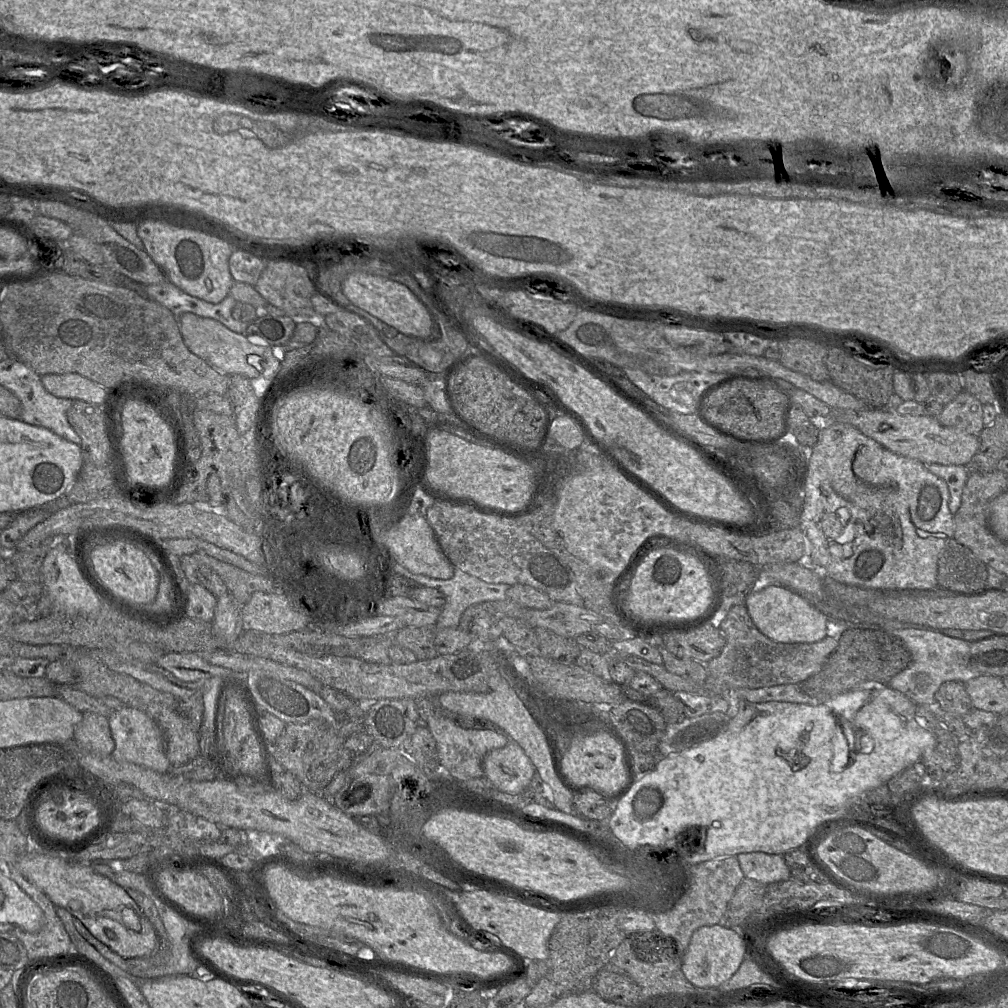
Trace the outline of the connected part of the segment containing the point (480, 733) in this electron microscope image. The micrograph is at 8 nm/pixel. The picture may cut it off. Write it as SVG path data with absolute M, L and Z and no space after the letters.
M443 716L429 718L426 726L436 742L440 768L459 780L483 776L482 761L486 754L494 749L505 747L509 742L506 734L500 734L492 730L472 729L461 726L452 719Z

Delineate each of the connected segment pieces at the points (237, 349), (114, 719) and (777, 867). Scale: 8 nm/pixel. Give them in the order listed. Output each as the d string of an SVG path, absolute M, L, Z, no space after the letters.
M185 312L179 318L179 327L188 349L219 372L227 375L240 374L249 379L271 380L280 370L280 355L276 349L256 341L250 342L245 335L230 330L215 319Z
M124 706L113 711L108 719L115 742L115 749L111 754L114 759L138 764L159 773L171 770L171 764L165 753L164 735L152 717L137 708Z
M765 852L740 853L737 855L745 878L770 884L791 879L791 868L782 854Z

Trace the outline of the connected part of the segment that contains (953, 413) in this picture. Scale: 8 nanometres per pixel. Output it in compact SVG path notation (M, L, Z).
M962 390L955 399L943 406L937 419L944 426L956 427L979 436L984 428L982 408L977 398Z

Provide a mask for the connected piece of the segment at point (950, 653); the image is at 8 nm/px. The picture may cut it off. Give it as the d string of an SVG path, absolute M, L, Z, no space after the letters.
M912 628L886 632L899 637L911 653L909 666L892 677L888 686L905 694L916 705L935 707L935 692L945 681L966 683L968 680L982 675L978 670L971 669L965 664L965 654L970 648L970 642L967 640L949 637L934 631Z

